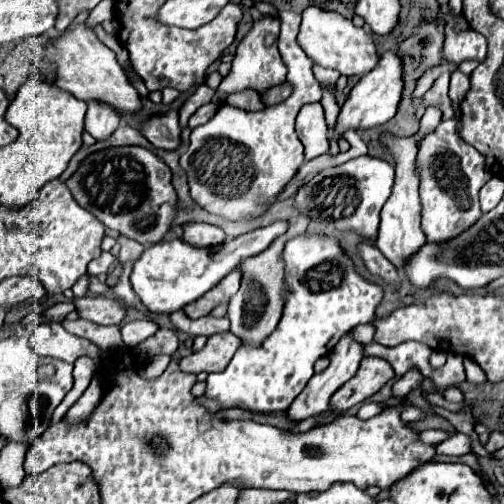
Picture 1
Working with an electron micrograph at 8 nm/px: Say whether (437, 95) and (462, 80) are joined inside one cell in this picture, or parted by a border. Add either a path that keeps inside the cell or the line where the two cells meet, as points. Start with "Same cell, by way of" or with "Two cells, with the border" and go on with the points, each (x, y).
Two cells, with the border (452, 74), (450, 76), (449, 97), (451, 97), (451, 99), (453, 100), (455, 110), (454, 118)

